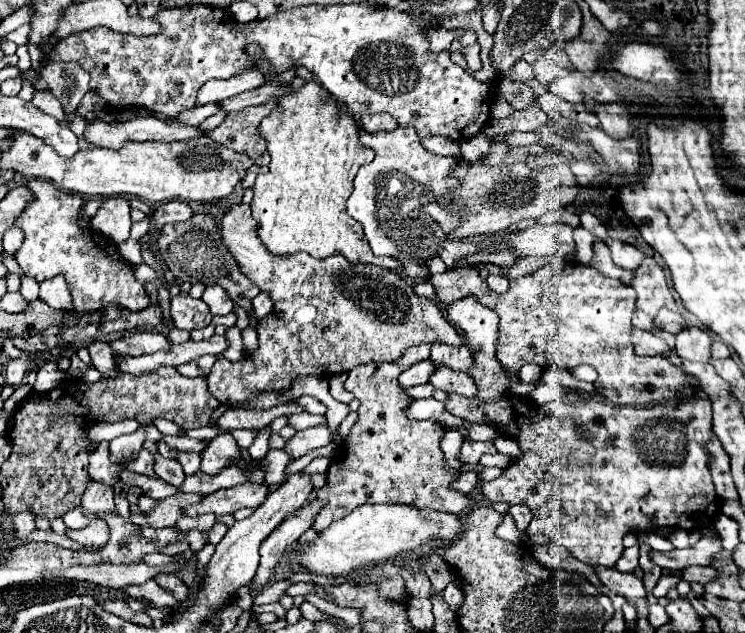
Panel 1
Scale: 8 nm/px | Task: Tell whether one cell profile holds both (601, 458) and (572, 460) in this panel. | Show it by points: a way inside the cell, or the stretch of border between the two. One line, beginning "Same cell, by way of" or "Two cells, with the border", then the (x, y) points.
Same cell, by way of (587, 460)

